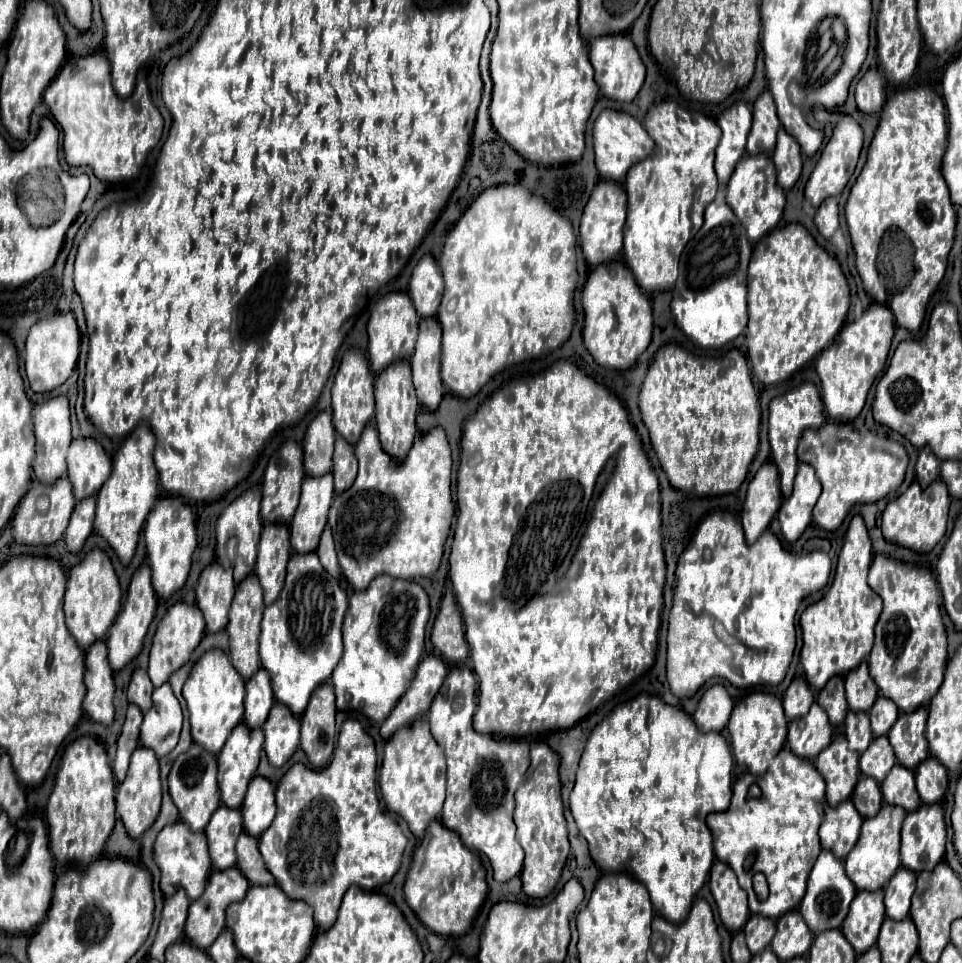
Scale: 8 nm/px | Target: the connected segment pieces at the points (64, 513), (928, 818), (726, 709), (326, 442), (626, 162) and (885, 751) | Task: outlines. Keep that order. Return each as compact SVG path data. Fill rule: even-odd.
M61 476L57 478L57 482L53 482L53 486L43 486L41 482L35 480L35 488L31 488L23 500L19 502L15 514L13 514L13 520L11 520L11 526L13 526L13 538L17 544L53 544L61 538L61 534L65 532L67 524L69 524L69 516L75 508L75 496L73 496L73 486L69 482L67 476ZM41 498L47 498L49 502L49 510L47 512L39 512L37 504Z
M921 804L917 810L909 812L903 820L901 828L901 864L913 872L921 870L933 870L939 860L943 860L945 854L945 820L943 820L943 808L939 804Z
M713 684L709 690L705 690L703 698L699 700L699 706L693 714L695 724L701 732L721 732L731 716L733 700L725 686Z
M321 410L307 428L303 440L303 464L309 476L321 476L331 470L331 456L335 448L333 412Z
M603 110L599 114L593 126L593 142L595 142L595 164L597 164L599 176L605 180L615 180L615 182L623 182L627 170L635 162L649 156L653 150L653 140L645 132L641 122L617 110Z
M873 738L869 748L861 754L859 758L859 768L861 774L875 778L877 782L883 782L887 772L895 764L895 754L893 748L889 746L889 738Z

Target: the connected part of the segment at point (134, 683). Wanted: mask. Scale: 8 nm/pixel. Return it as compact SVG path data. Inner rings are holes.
M135 668L129 682L129 702L137 704L143 712L147 712L151 708L151 694L153 694L153 684L147 676L147 670Z

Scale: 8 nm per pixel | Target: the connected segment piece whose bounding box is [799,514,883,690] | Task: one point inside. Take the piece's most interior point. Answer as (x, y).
(837, 631)

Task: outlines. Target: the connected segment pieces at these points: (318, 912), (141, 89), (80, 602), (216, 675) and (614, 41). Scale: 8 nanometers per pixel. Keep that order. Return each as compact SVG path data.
M345 720L339 732L333 760L321 768L311 770L303 762L295 762L277 784L275 792L277 816L271 826L259 836L259 850L277 886L293 900L305 900L315 910L315 924L319 930L329 930L337 920L341 898L349 886L373 890L393 878L401 866L401 856L407 844L399 824L381 810L377 798L377 752L373 738L357 720Z
M89 54L75 60L71 68L71 76L63 76L63 68L61 68L57 78L45 90L43 100L47 102L51 114L55 116L55 120L61 124L65 132L63 146L65 146L67 162L73 166L91 166L95 170L95 176L103 182L135 178L147 154L153 150L153 146L157 146L163 134L163 118L161 118L161 112L149 102L151 96L147 90L147 82L143 86L137 86L133 96L129 98L129 102L133 102L135 108L125 108L127 100L115 94L111 86L111 76L109 76L109 62L103 54Z
M93 548L77 566L71 568L63 612L69 632L83 650L87 650L93 642L103 640L107 636L107 630L121 608L121 598L123 592L119 586L119 578L113 570L109 556L101 548Z
M211 648L203 656L199 656L183 686L183 698L189 710L193 742L201 744L211 754L219 754L231 730L243 720L243 700L245 700L245 680L241 678L241 674L237 674L233 664L229 662L227 652Z
M607 34L607 36L591 40L589 56L591 56L593 70L595 70L597 86L605 98L619 100L619 102L631 102L637 96L645 80L645 66L637 54L635 44L631 42L627 34Z

